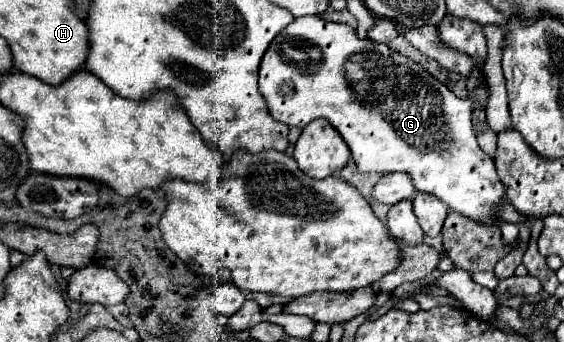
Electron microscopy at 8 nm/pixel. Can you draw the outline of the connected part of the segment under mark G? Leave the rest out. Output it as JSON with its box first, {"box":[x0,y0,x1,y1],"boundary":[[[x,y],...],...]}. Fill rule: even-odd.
{"box":[259,16,505,226],"boundary":[[[303,16],[303,18],[295,18],[285,30],[281,30],[275,40],[271,42],[271,46],[267,48],[263,60],[261,60],[261,68],[259,68],[259,90],[261,94],[265,96],[267,100],[267,106],[269,106],[269,112],[271,116],[277,120],[277,122],[283,122],[287,126],[307,126],[311,120],[317,120],[317,118],[325,118],[329,120],[337,130],[339,134],[343,136],[343,140],[347,142],[351,154],[353,154],[353,160],[357,164],[357,168],[361,172],[405,172],[409,174],[415,190],[419,192],[429,192],[429,194],[435,194],[439,200],[443,200],[451,210],[455,212],[461,212],[463,216],[471,218],[471,220],[477,220],[481,224],[487,224],[487,226],[499,226],[495,222],[495,212],[497,212],[497,206],[499,202],[503,200],[505,196],[505,186],[503,182],[499,180],[497,176],[497,170],[495,170],[495,162],[493,158],[489,158],[477,144],[477,138],[473,134],[473,128],[471,128],[471,100],[461,100],[457,98],[445,84],[441,84],[437,78],[433,78],[429,72],[423,70],[421,64],[413,62],[411,58],[399,54],[399,52],[393,52],[387,44],[375,44],[371,42],[369,38],[363,38],[359,40],[357,32],[349,26],[349,24],[339,24],[339,22],[329,22],[329,20],[323,20],[321,16]]]}

